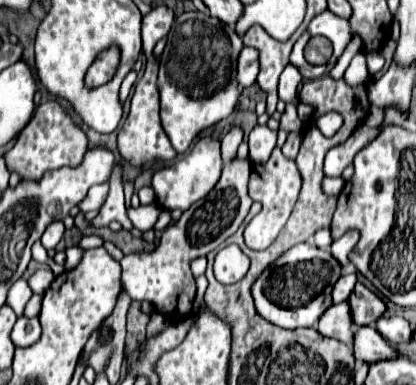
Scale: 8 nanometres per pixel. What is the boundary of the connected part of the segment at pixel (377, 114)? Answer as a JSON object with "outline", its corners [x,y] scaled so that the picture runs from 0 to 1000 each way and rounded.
{"outline":[[[892,275],[877,309],[877,322],[887,330],[909,330],[923,312],[925,286]]]}

